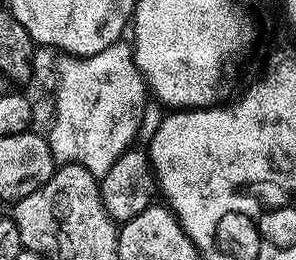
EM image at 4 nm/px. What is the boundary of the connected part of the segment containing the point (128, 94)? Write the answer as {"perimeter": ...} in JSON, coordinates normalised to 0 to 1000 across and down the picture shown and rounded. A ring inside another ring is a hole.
{"perimeter":[[[429,162],[372,173],[345,188],[345,204],[280,219],[203,219],[189,242],[189,462],[176,473],[176,508],[159,508],[155,519],[176,604],[203,635],[260,627],[304,650],[328,696],[372,665],[372,635],[399,619],[416,581],[449,562],[490,423],[493,323],[453,238],[449,169]]]}

